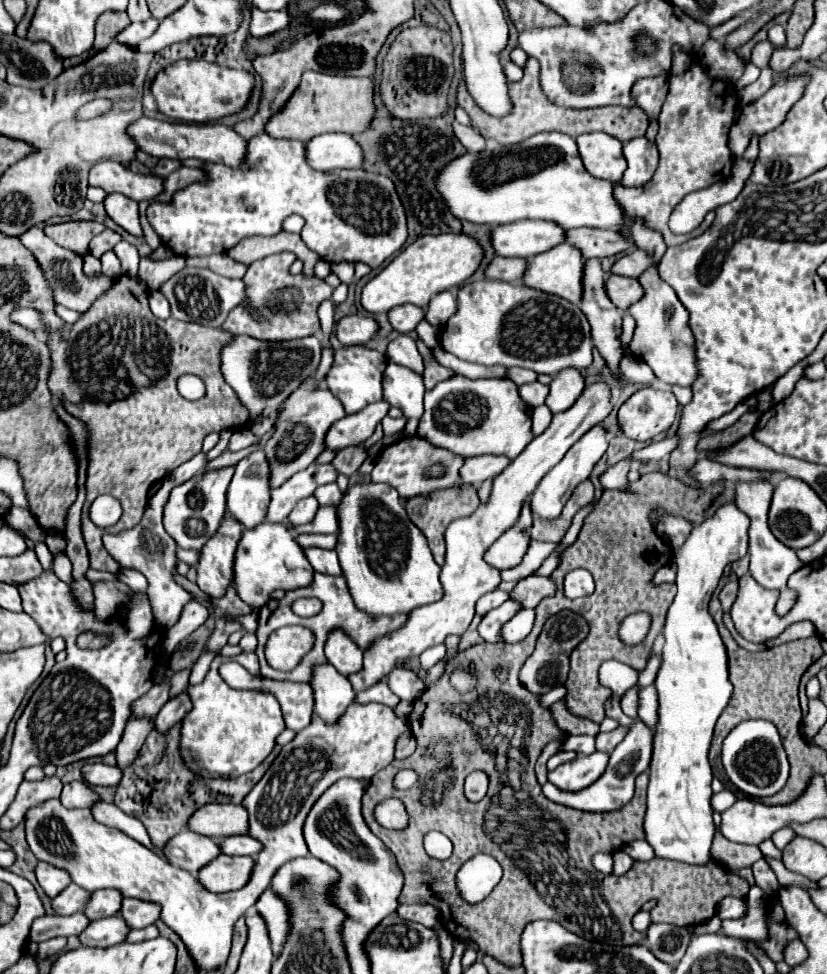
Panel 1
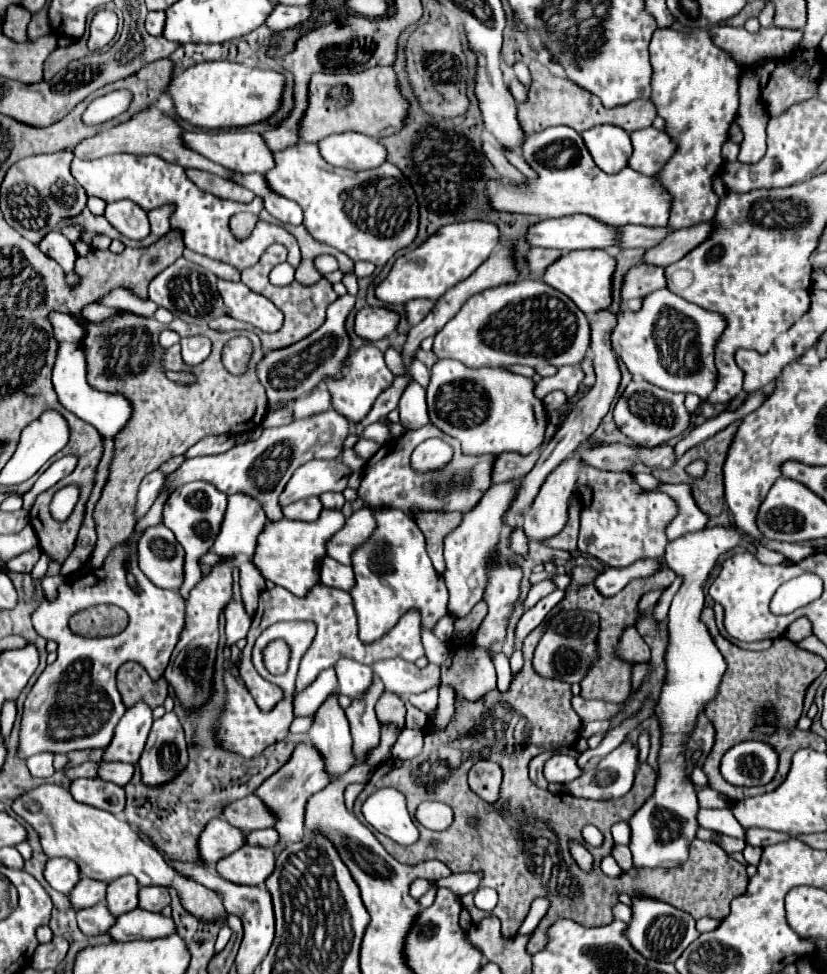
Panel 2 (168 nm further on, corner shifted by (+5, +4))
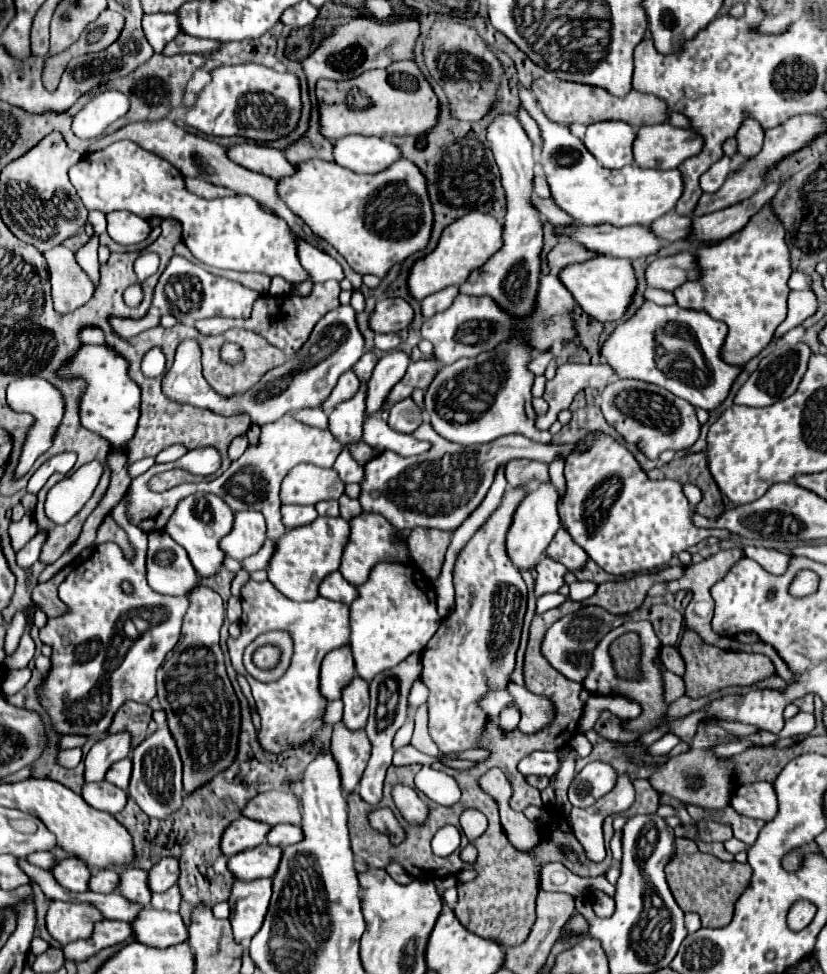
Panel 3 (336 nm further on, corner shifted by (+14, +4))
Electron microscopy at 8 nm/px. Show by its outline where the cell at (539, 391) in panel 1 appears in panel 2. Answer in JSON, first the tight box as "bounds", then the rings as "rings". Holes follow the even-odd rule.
{"bounds":[535,366,585,400],"rings":[[[563,366],[563,368],[559,368],[559,372],[555,376],[543,378],[541,382],[537,382],[535,394],[543,398],[545,394],[549,394],[553,390],[563,390],[567,394],[567,400],[571,400],[577,394],[583,378],[585,378],[585,372],[581,370],[581,366]]]}

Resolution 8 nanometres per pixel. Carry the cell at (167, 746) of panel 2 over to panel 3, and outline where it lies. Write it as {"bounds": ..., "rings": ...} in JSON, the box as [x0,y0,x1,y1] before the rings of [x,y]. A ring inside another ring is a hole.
{"bounds":[128,726,182,818],"rings":[[[168,726],[158,728],[132,750],[132,778],[128,794],[152,818],[166,818],[182,806],[182,762]]]}

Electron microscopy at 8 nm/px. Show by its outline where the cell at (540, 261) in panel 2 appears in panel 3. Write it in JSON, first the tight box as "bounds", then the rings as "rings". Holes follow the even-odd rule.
{"bounds":[546,240,594,274],"rings":[[[562,240],[548,252],[546,260],[548,260],[550,272],[556,274],[560,268],[564,268],[568,264],[574,264],[574,262],[584,262],[584,260],[588,260],[592,256],[594,254],[584,250],[580,244],[574,244],[572,240]]]}

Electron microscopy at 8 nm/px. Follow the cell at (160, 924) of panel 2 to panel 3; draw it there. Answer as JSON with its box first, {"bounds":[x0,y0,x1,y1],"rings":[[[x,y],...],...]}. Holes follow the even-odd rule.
{"bounds":[130,906,188,948],"rings":[[[150,906],[142,908],[142,914],[138,914],[138,920],[130,922],[130,928],[134,928],[136,942],[154,948],[168,948],[188,940],[180,914],[154,910]]]}

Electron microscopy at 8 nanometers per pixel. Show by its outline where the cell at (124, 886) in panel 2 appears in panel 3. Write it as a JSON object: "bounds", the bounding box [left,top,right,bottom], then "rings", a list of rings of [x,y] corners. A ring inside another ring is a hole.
{"bounds":[118,868,150,906],"rings":[[[128,868],[120,872],[118,892],[126,896],[126,900],[134,900],[134,904],[150,906],[150,890],[148,890],[148,872],[140,868]]]}

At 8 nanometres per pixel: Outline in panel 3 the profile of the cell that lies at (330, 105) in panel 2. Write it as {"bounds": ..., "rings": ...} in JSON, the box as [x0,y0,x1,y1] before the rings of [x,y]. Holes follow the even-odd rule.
{"bounds":[316,62,438,140],"rings":[[[394,62],[384,70],[368,70],[350,80],[318,80],[316,98],[320,112],[320,132],[328,140],[342,138],[346,134],[364,134],[364,136],[422,136],[428,128],[436,124],[438,118],[438,100],[424,80],[422,72],[414,62]],[[394,72],[404,72],[416,78],[418,90],[398,90],[388,82],[388,76]]]}

